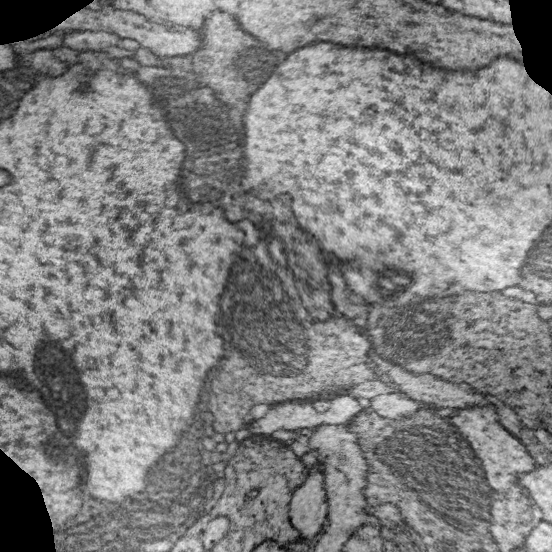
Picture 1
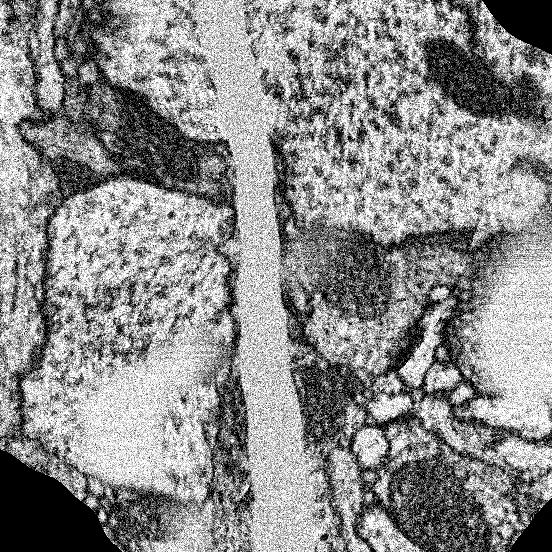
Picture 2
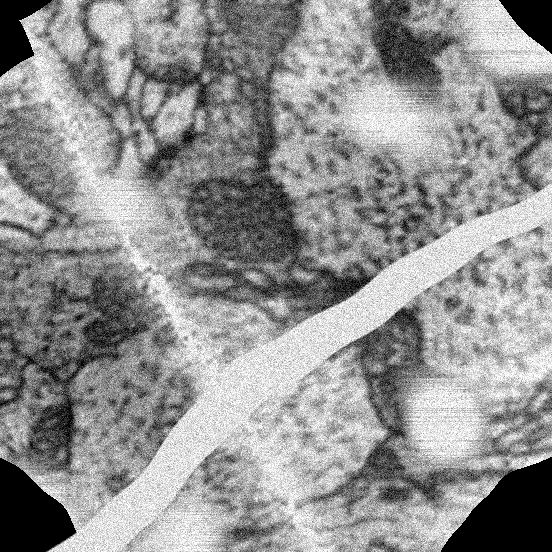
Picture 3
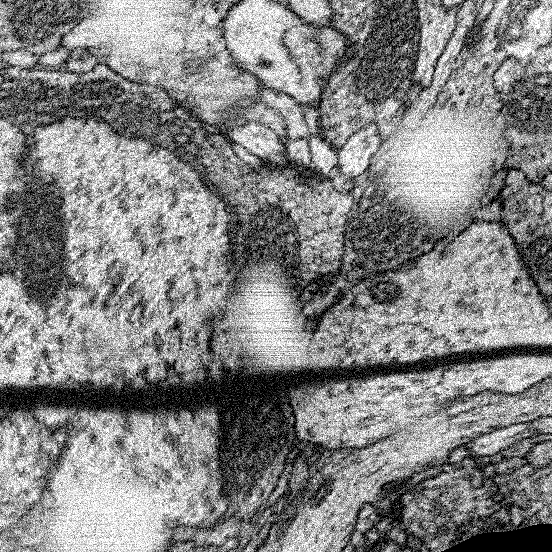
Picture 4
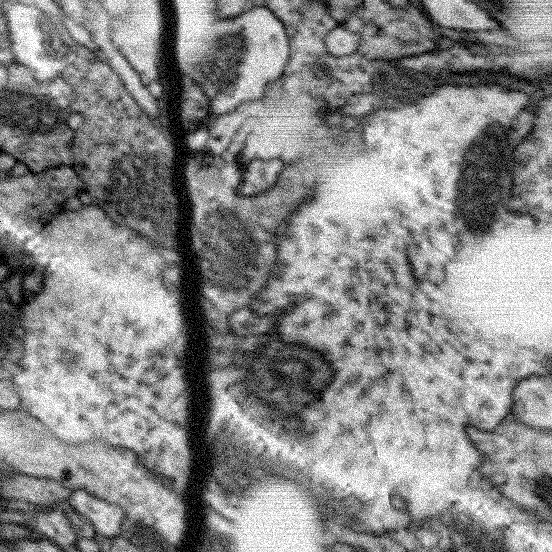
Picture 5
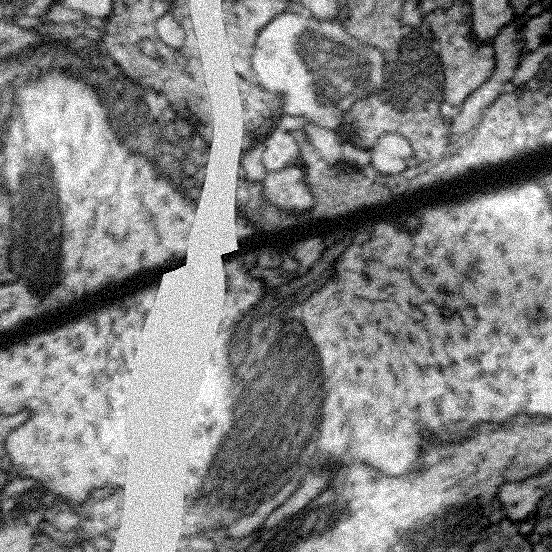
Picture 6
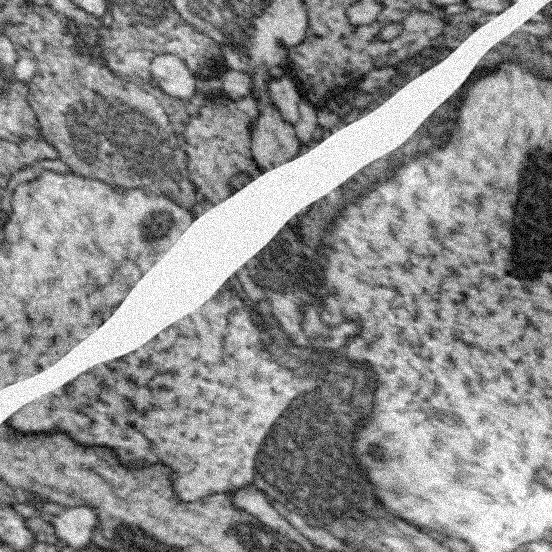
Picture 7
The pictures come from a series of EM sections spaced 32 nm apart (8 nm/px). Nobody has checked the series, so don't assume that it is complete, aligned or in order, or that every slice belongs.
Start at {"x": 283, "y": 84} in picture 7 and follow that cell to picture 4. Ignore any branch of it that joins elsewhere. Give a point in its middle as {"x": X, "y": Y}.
{"x": 261, "y": 142}

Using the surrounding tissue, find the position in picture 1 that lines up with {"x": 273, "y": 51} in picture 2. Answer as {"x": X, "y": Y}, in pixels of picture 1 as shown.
{"x": 84, "y": 189}

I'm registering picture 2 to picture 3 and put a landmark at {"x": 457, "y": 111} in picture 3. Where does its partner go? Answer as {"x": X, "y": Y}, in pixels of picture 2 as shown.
{"x": 414, "y": 25}

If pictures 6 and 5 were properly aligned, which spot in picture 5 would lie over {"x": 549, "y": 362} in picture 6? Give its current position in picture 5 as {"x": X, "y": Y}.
{"x": 64, "y": 395}

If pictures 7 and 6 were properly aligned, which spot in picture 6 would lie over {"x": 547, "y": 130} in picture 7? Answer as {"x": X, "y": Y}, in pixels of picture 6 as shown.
{"x": 27, "y": 124}

